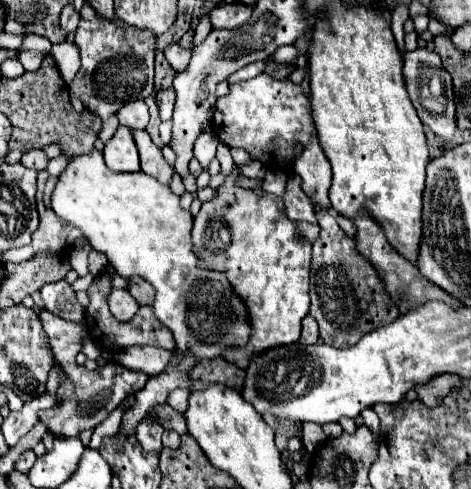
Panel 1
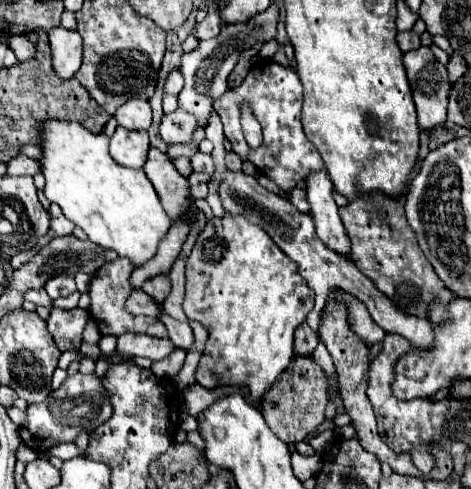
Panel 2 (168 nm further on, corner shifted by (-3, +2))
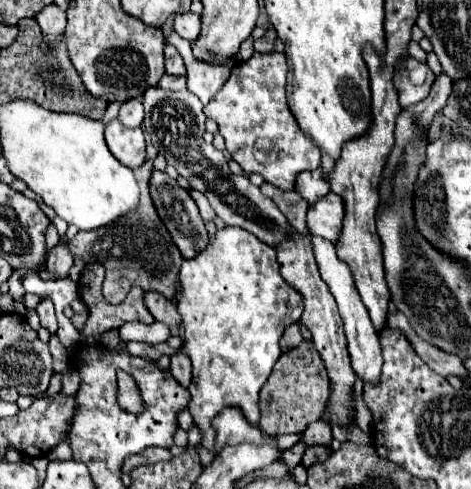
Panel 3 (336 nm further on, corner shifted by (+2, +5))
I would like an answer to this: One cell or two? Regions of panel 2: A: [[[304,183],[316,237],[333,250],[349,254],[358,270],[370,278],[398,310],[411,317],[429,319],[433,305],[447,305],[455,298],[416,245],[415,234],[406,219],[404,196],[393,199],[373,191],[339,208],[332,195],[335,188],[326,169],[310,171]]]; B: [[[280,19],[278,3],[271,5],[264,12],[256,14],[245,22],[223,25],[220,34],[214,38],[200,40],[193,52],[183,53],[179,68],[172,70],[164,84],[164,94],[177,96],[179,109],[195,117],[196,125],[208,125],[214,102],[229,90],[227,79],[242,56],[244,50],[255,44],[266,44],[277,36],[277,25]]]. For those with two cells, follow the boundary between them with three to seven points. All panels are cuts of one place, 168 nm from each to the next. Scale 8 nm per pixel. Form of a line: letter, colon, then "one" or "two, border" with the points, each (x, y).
A: two, border (339, 208), (339, 218), (346, 232), (349, 253)
B: two, border (179, 68), (183, 84), (177, 95)

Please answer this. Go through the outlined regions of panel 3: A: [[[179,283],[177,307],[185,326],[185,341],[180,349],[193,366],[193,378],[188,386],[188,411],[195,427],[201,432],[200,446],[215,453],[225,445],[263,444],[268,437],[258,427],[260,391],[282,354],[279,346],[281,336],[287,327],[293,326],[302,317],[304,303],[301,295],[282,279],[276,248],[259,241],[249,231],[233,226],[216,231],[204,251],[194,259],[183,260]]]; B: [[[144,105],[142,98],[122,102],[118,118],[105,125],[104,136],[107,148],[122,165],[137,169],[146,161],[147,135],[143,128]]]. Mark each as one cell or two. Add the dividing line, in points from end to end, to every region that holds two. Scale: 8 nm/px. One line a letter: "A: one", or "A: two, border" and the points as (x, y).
A: two, border (257, 426), (249, 423), (235, 406), (224, 408), (211, 422), (215, 432), (216, 451)
B: two, border (118, 117), (126, 126), (140, 127)

